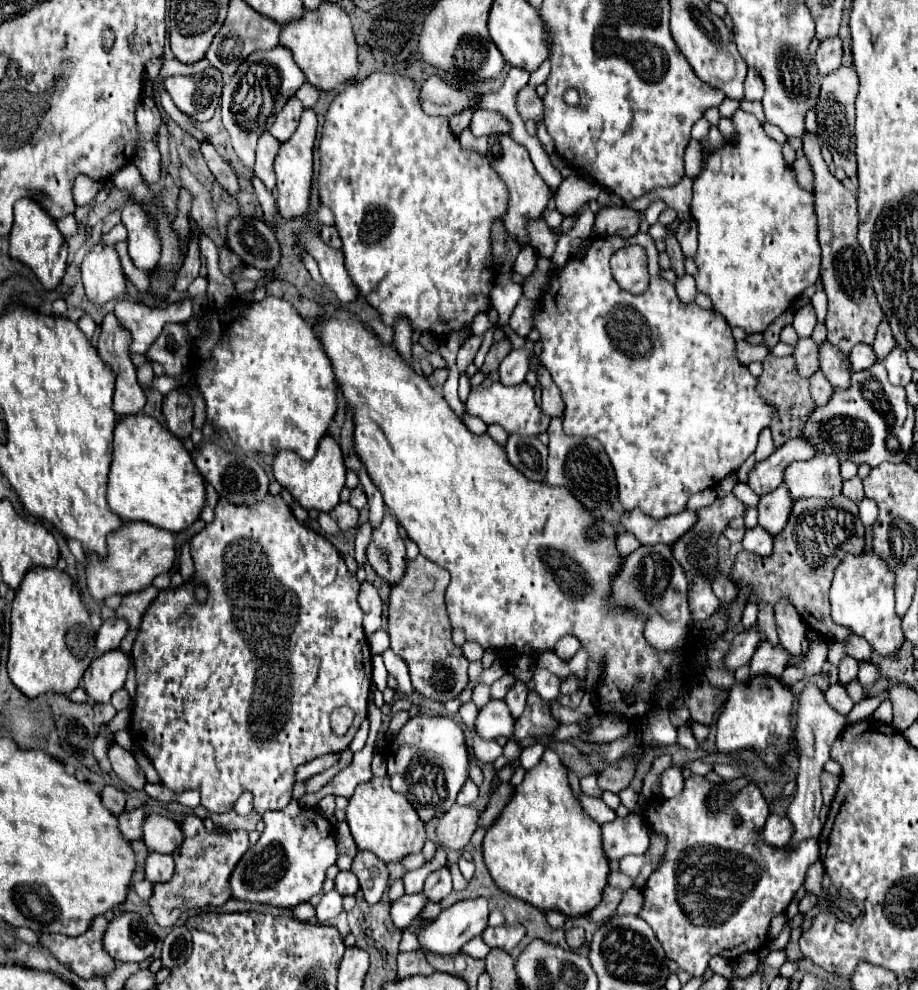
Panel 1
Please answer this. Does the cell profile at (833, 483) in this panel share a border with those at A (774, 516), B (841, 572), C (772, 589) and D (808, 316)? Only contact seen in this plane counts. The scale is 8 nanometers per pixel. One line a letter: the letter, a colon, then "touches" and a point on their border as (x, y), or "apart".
A: touches (788, 492)
B: apart
C: touches (818, 497)
D: apart

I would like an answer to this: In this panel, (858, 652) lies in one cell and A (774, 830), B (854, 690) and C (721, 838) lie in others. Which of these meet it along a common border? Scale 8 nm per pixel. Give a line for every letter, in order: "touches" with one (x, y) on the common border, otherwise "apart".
A: apart
B: apart
C: apart

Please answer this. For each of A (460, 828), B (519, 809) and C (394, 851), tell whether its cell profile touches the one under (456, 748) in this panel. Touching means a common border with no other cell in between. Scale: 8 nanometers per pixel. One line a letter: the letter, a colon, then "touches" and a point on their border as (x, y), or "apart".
A: touches (447, 810)
B: apart
C: touches (405, 799)

